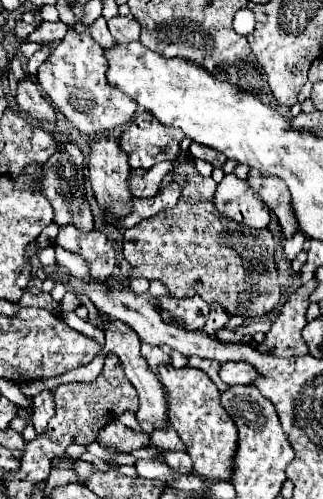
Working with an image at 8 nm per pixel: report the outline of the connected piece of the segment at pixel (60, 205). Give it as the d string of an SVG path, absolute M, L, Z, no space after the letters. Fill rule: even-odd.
M66 143L58 146L52 159L48 159L44 163L44 175L42 175L42 193L46 195L46 199L50 201L50 205L54 207L54 223L62 229L68 225L78 227L80 231L92 231L94 229L94 219L92 219L92 211L88 201L84 199L84 175L82 175L82 163L84 163L84 155L81 150L72 143Z

